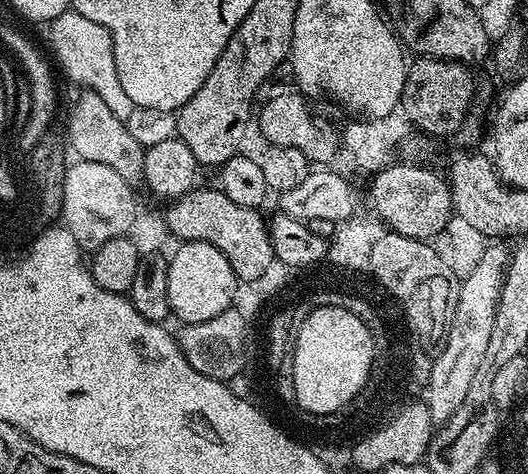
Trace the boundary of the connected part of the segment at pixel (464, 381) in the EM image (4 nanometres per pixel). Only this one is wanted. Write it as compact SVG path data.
M494 242L486 246L476 268L461 281L456 314L449 330L444 333L442 353L433 357L431 377L424 389L424 403L430 408L431 425L441 426L449 416L456 414L456 408L460 406L460 402L464 402L468 386L472 386L472 378L484 359L484 350L492 334L492 322L498 305L498 290L502 287L508 263L508 248L502 244L505 243Z

